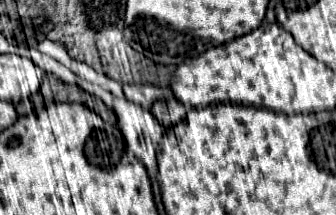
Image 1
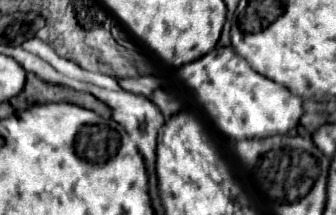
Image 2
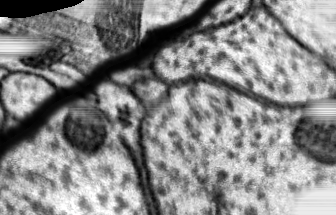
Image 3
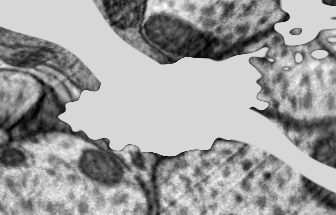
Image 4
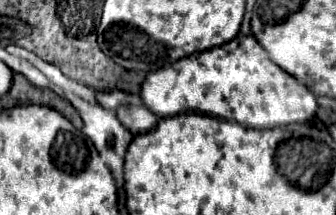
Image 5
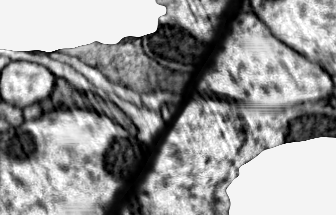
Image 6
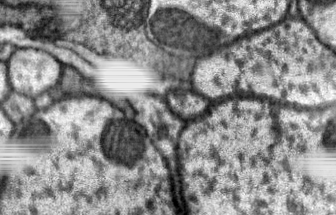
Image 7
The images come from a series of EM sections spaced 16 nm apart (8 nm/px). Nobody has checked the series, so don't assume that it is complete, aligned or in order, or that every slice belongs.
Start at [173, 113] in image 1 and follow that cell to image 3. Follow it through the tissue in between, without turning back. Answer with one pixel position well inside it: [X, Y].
[151, 91]

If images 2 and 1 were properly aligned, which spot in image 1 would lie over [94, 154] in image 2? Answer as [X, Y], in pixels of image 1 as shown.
[100, 160]

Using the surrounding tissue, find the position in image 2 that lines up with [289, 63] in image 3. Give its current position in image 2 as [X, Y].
[247, 94]

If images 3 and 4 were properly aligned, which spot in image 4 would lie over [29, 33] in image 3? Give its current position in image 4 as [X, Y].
[4, 42]

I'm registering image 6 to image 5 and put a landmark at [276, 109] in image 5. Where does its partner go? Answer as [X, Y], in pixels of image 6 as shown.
[291, 89]

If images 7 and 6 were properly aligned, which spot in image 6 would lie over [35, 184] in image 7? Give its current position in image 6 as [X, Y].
[25, 195]

